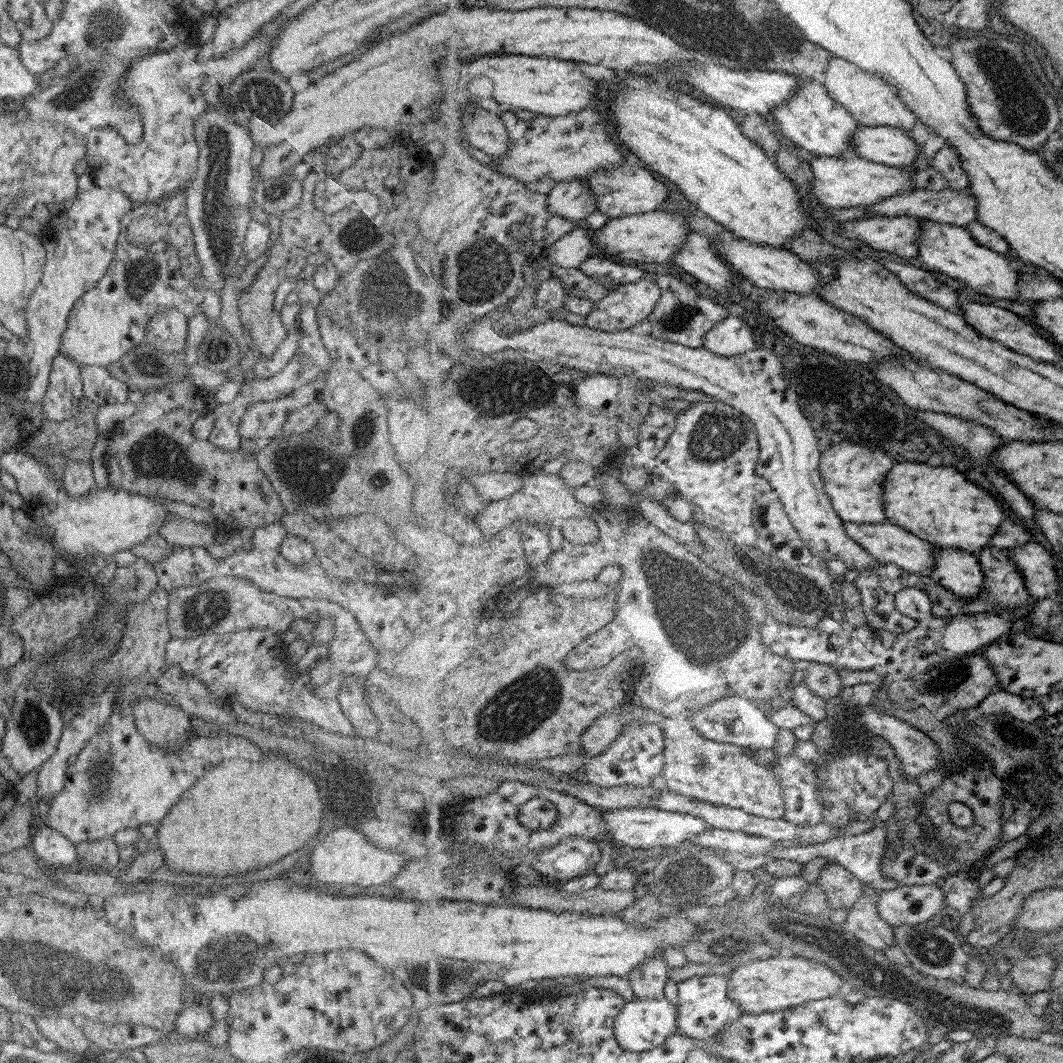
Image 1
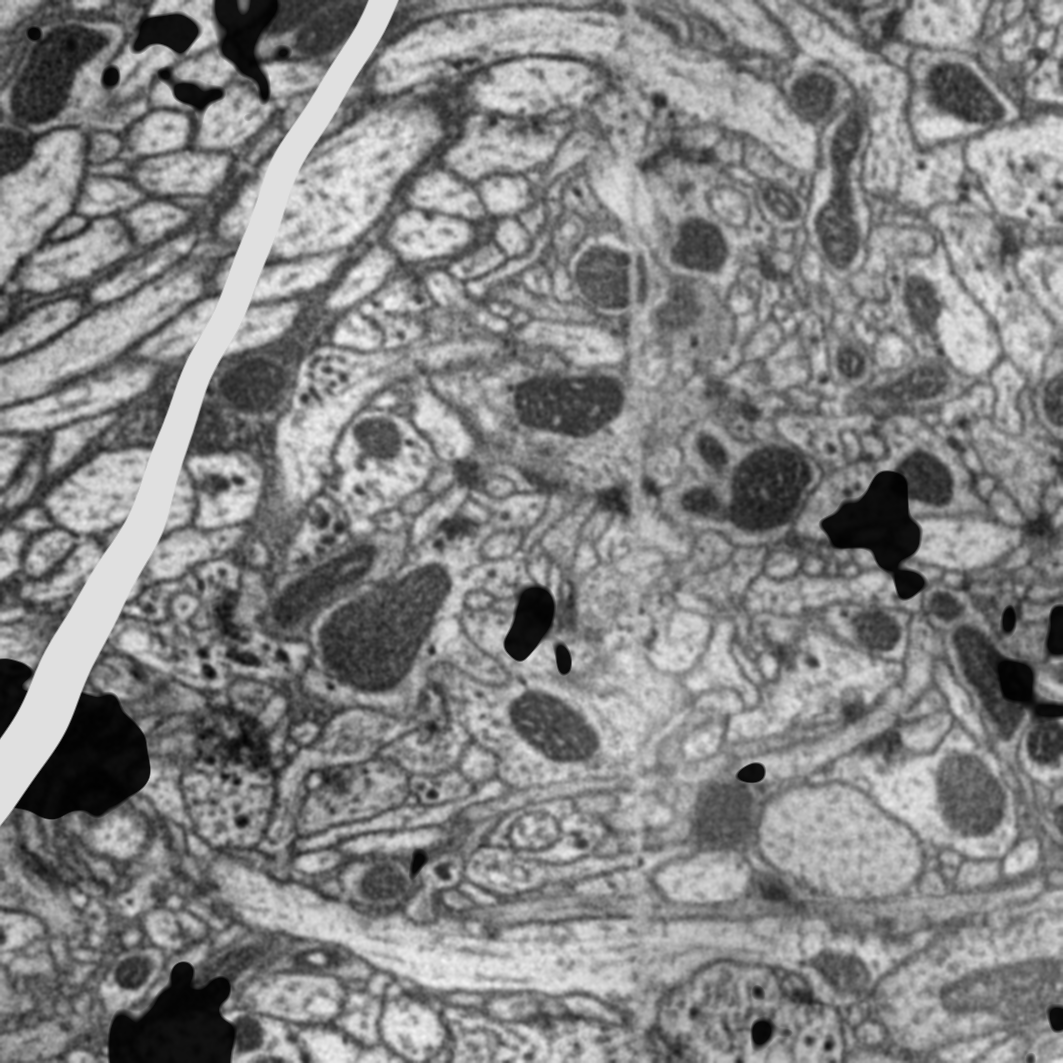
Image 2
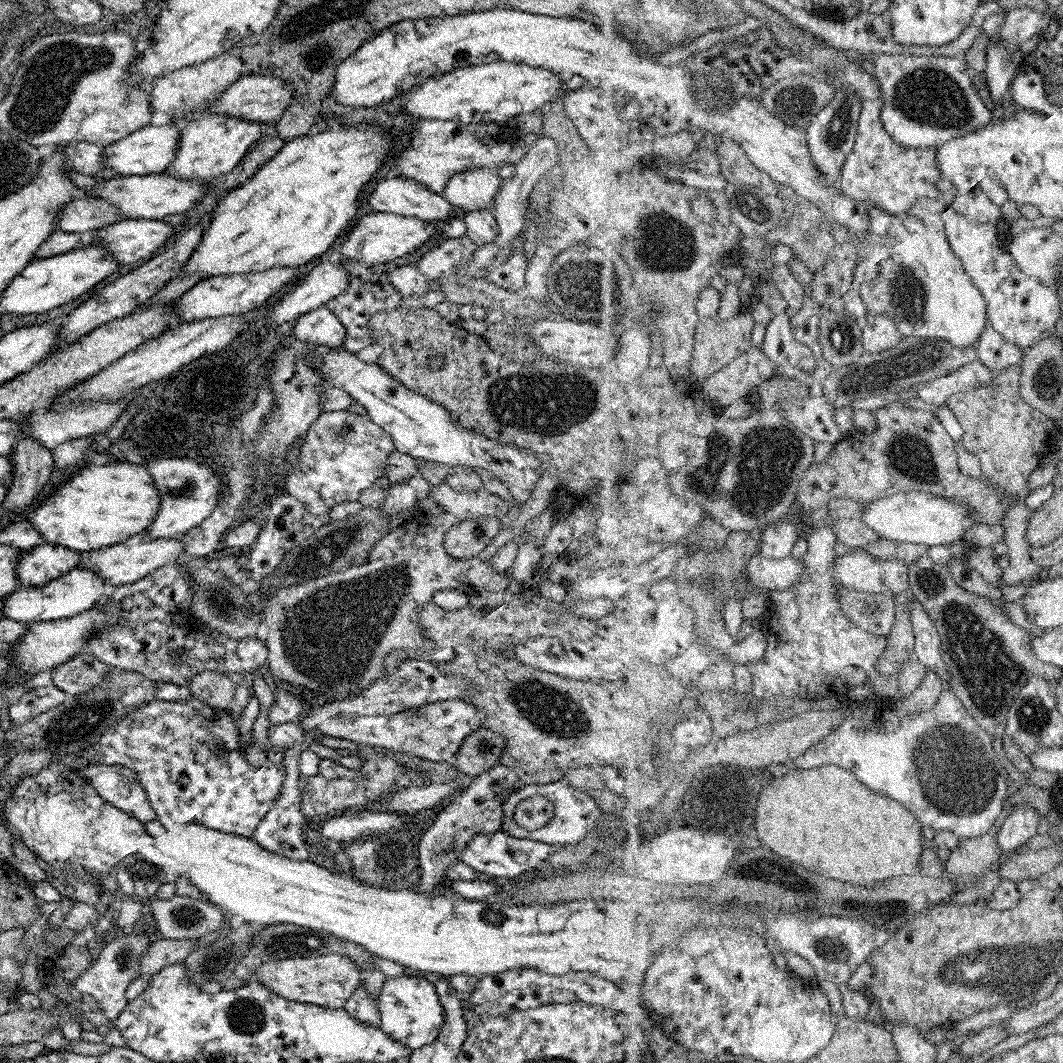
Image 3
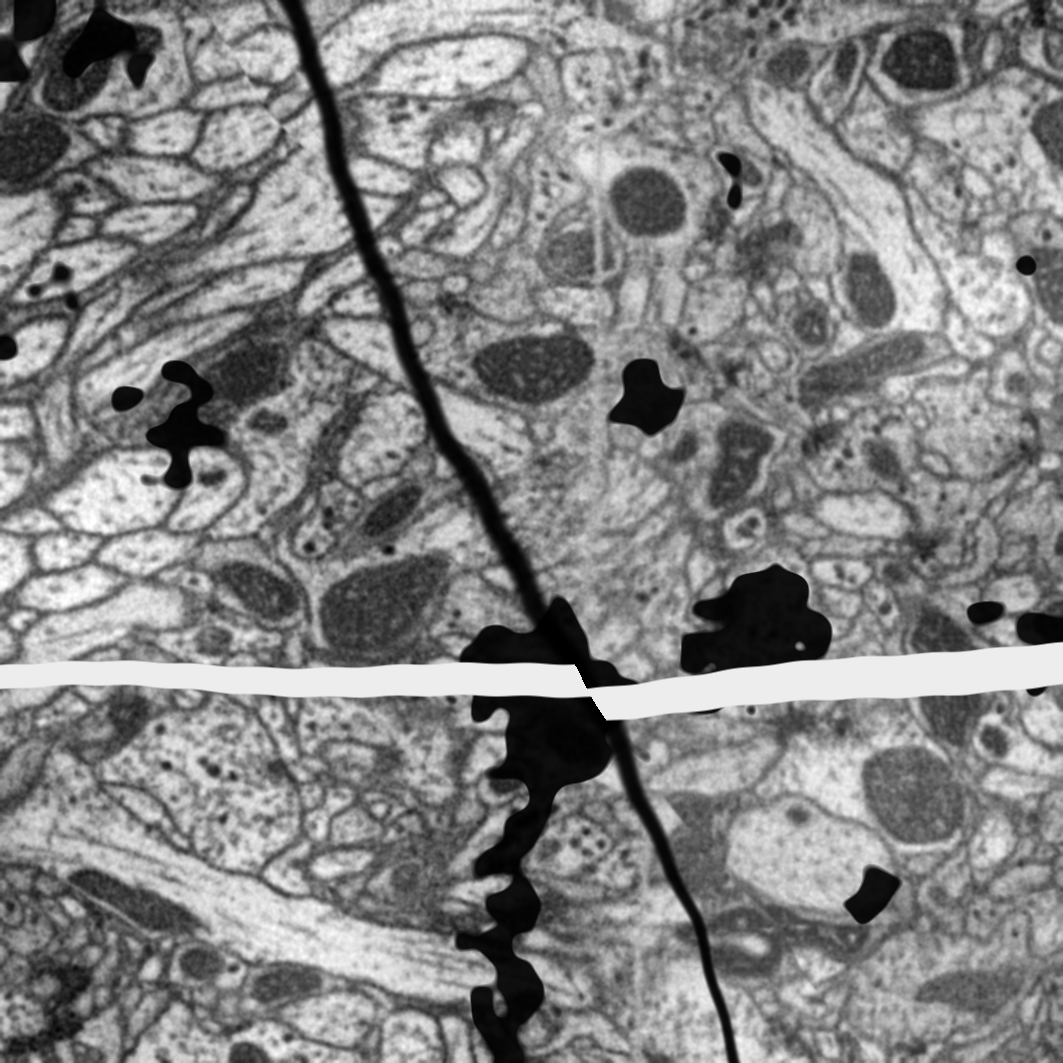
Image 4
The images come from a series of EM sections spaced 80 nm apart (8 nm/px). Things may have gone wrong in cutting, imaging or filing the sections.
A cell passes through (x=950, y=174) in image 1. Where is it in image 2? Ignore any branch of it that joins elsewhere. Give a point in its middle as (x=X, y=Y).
(x=103, y=147)

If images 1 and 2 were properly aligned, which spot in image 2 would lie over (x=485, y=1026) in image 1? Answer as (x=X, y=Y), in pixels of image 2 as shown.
(x=585, y=1043)

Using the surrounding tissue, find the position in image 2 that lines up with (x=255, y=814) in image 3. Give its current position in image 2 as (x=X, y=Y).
(x=260, y=833)

